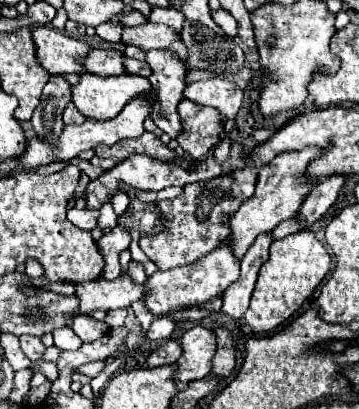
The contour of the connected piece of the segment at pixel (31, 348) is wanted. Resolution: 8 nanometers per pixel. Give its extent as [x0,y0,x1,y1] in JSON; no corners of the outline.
[20,335,46,361]

